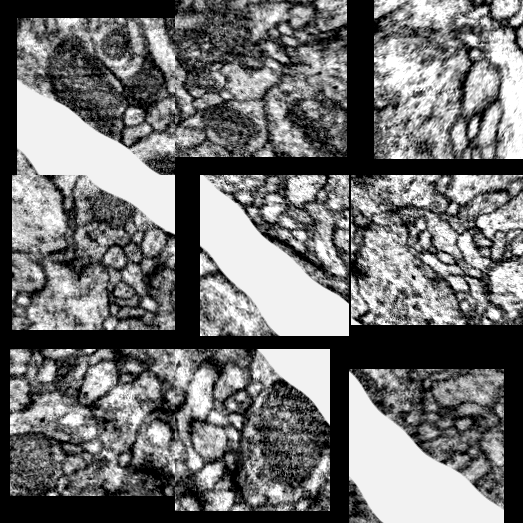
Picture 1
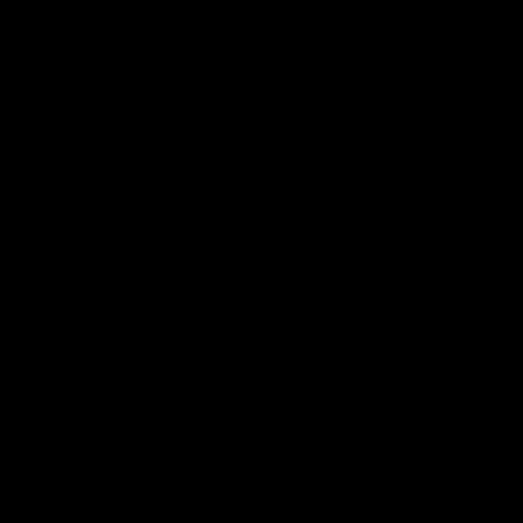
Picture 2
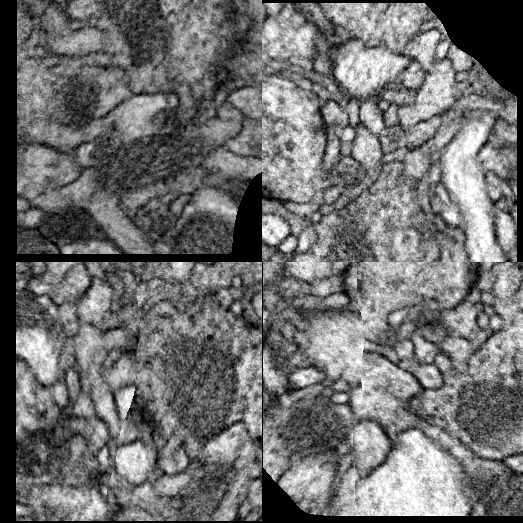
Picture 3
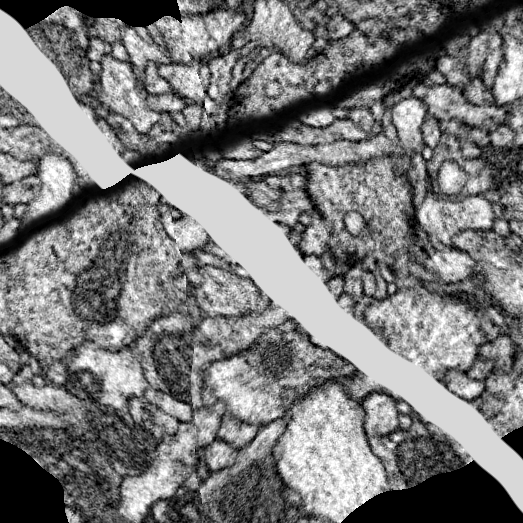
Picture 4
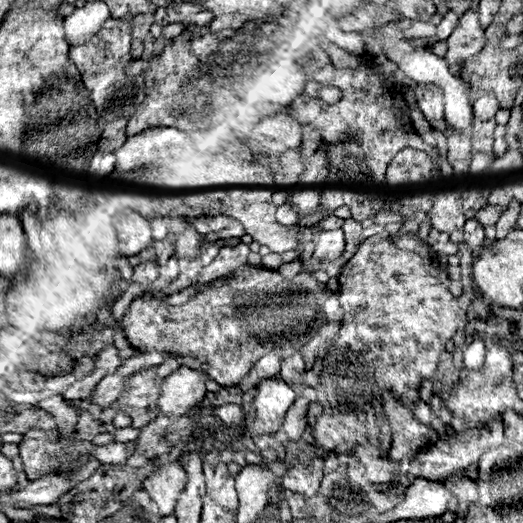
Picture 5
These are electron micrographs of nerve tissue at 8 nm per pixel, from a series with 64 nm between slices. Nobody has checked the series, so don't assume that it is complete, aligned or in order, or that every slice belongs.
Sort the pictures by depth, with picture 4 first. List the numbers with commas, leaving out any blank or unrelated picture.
4, 1, 3, 5

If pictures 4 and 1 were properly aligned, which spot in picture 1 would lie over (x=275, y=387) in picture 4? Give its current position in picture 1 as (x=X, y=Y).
(x=98, y=197)

